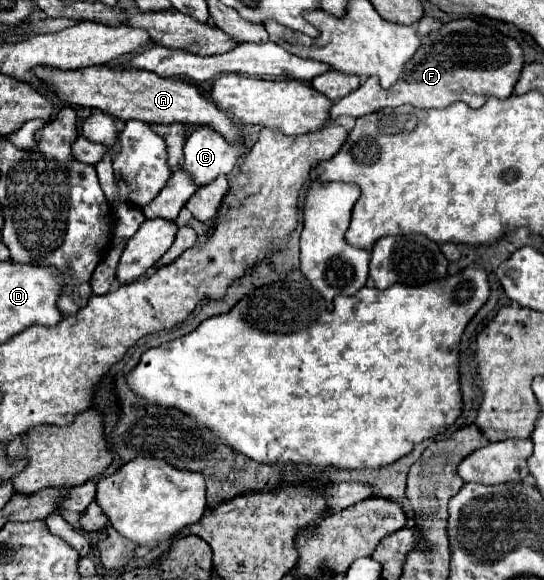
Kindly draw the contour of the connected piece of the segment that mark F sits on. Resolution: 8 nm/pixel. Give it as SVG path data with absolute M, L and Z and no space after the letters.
M456 19L444 23L438 31L422 39L420 51L412 57L412 63L400 77L400 83L390 89L382 89L376 79L368 79L350 95L342 97L330 107L330 119L336 121L342 115L348 117L364 117L374 111L386 107L398 107L410 103L418 109L430 107L448 107L454 101L464 101L470 107L482 107L488 97L508 99L516 81L520 79L520 71L524 67L522 47L504 37L500 31L484 27L474 19Z

